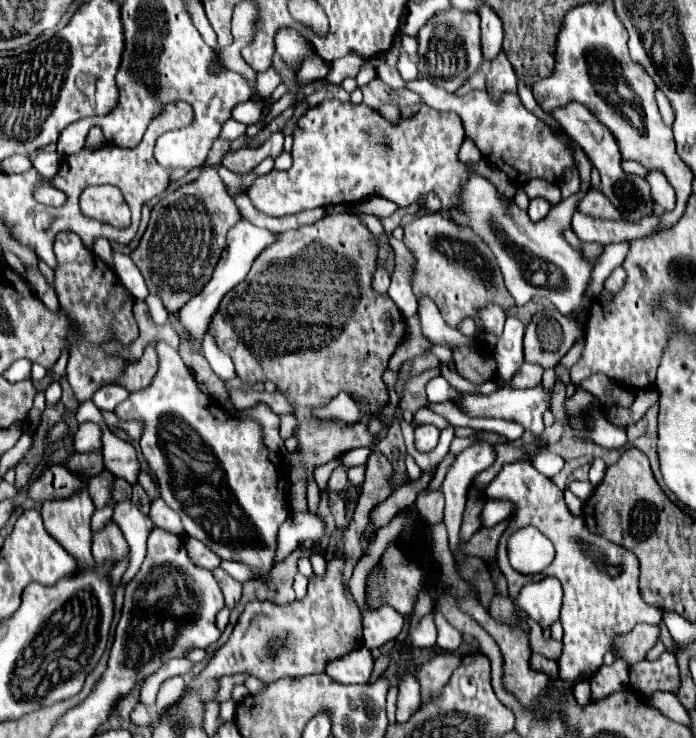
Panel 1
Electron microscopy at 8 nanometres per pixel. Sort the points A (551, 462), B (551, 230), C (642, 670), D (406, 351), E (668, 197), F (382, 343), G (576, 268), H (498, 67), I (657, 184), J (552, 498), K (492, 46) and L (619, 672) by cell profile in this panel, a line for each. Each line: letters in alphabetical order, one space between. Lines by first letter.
A
B G
C
D
E I
F
H
J
K
L

